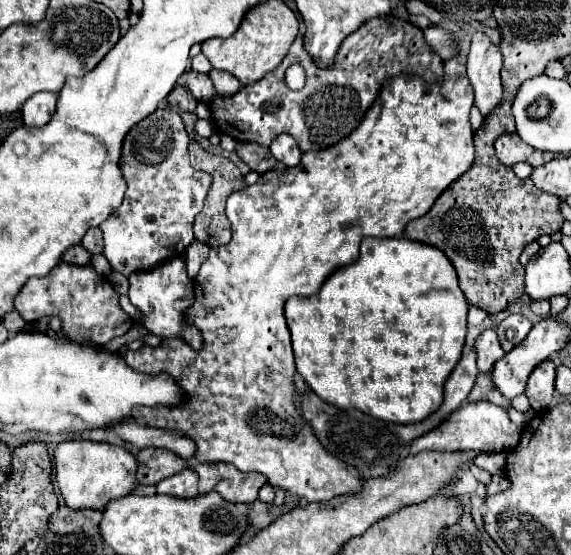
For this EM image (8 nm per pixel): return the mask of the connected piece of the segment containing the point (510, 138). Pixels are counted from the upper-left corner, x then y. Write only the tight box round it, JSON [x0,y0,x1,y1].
[495,133,535,167]

